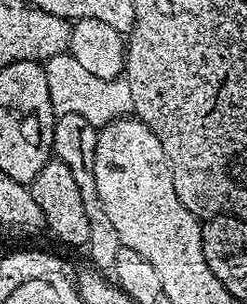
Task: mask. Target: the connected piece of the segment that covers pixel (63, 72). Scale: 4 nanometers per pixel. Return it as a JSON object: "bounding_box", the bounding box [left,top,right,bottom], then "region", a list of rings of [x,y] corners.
{"bounding_box":[44,53,133,129],"region":[[[69,53],[45,60],[44,66],[48,77],[48,94],[52,96],[55,116],[80,113],[80,117],[88,117],[94,127],[101,129],[113,119],[121,119],[133,112],[132,89],[128,89],[128,81],[124,77],[96,77],[93,73],[86,72]]]}

